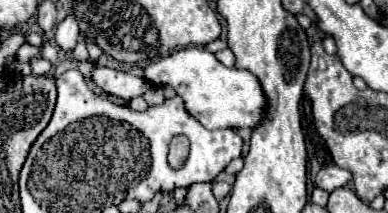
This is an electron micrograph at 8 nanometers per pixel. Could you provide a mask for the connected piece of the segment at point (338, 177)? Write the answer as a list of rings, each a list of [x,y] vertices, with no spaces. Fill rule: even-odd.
[[[336,165],[323,166],[318,175],[316,175],[316,185],[328,193],[340,189],[340,187],[346,187],[348,181],[352,179],[352,175],[346,171],[346,169],[340,169]]]

